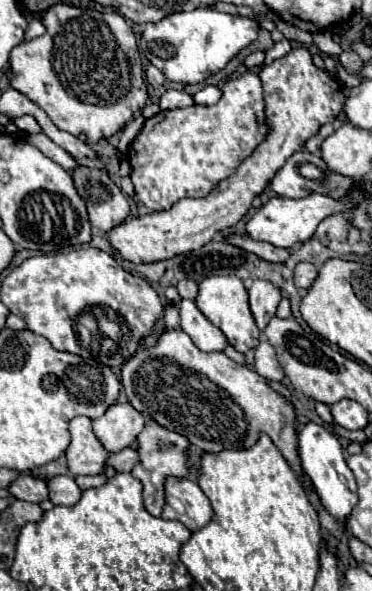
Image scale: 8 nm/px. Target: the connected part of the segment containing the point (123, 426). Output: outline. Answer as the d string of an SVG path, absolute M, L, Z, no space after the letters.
M115 403L103 417L93 421L93 433L99 437L107 453L117 453L119 449L129 447L143 431L143 427L143 415L129 403Z

